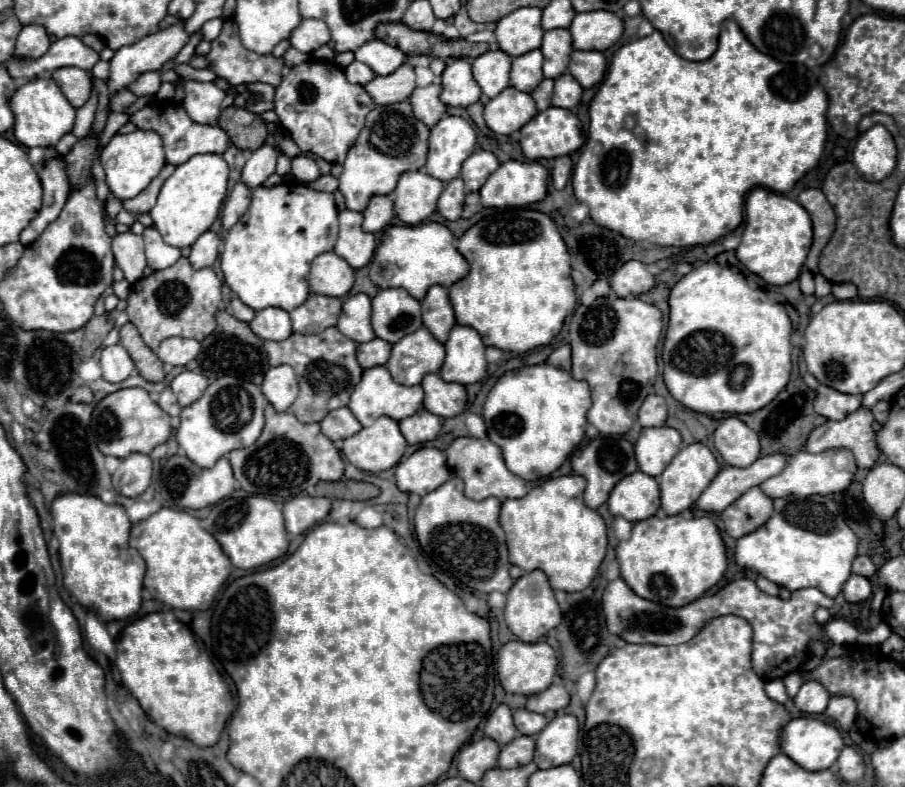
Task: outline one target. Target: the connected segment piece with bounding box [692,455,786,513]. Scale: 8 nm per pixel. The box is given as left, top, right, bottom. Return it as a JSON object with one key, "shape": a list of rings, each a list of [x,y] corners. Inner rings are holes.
{"shape":[[[766,455],[756,459],[750,467],[744,469],[726,467],[712,479],[708,489],[694,501],[692,509],[720,513],[750,487],[756,487],[762,481],[778,475],[784,469],[784,463],[786,455]]]}

